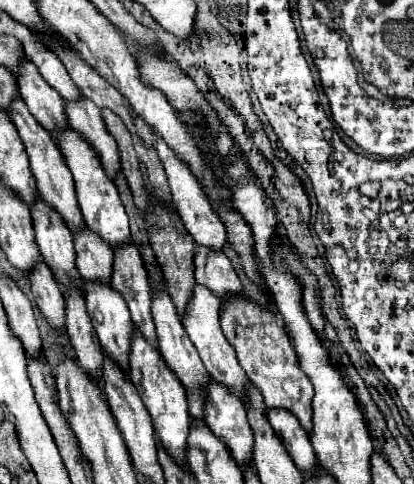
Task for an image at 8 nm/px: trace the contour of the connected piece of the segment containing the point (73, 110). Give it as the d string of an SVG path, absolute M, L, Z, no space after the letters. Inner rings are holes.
M82 96L78 104L66 104L66 116L70 126L86 138L86 142L98 152L100 162L104 172L114 180L122 170L120 170L120 156L118 156L118 146L116 140L110 136L102 110L92 102Z

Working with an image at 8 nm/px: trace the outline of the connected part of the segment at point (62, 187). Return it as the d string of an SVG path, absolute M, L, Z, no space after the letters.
M18 100L18 104L14 104L14 108L10 108L10 118L14 122L14 126L18 128L18 134L26 146L26 152L30 156L30 168L36 176L36 182L38 182L38 192L42 196L42 200L46 204L50 204L60 216L62 220L66 222L66 226L70 228L70 232L82 232L86 222L82 220L82 212L78 208L78 200L76 200L76 188L74 188L74 180L66 168L66 162L64 162L64 156L62 152L58 150L54 138L34 120L34 116L30 116L26 104L22 100Z

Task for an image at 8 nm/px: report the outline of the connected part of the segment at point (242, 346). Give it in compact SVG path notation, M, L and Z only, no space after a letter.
M238 300L238 304L230 304L230 308L222 308L220 312L220 324L222 324L222 332L226 336L226 340L230 342L230 346L236 350L238 362L244 368L248 380L252 384L258 386L258 390L264 396L264 404L268 410L276 410L276 408L284 408L288 412L292 412L298 420L300 426L310 432L312 430L312 384L308 380L308 376L302 372L300 364L298 364L298 356L296 350L286 334L286 328L282 324L282 318L278 318L278 314L270 312L268 308L260 308L250 300Z

